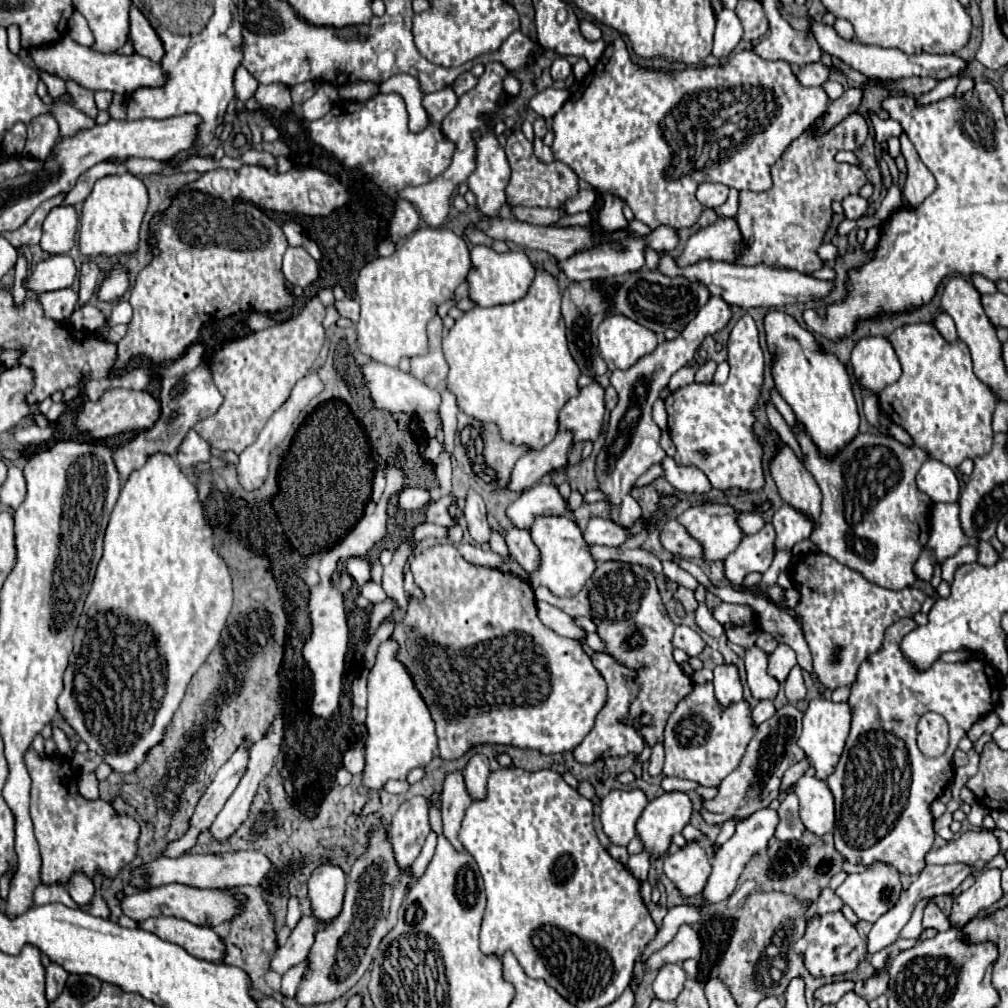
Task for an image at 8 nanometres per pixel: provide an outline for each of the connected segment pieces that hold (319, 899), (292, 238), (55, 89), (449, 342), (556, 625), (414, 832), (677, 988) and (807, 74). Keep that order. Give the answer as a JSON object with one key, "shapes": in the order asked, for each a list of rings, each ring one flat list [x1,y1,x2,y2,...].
{"shapes":[[[321,864,309,878,309,898,319,922,333,920,343,906,345,872,335,864]],[[287,222,287,224,283,224,283,232,285,232,287,242,289,242,291,246,301,246,301,244,303,244,303,230,301,230,299,224]],[[41,72,41,80,47,84,47,92,49,92,49,96,51,96,51,98,55,98,55,104,59,104,59,102,57,102,57,98,59,98,59,96,63,96,63,94,67,92,65,82,63,82,61,78,57,78,57,76,47,74,47,72]],[[539,264,535,268,537,272,525,298,493,308,475,306,457,318,455,326,443,338,443,352,451,368,447,384,457,396,461,412,483,422,495,422,505,442,543,448,557,434,557,416,561,408,579,392,577,380,581,370,577,368,567,346,565,322,561,320,563,296,559,290,559,280]],[[537,602,537,612,539,612,539,620,551,628,553,632,561,634,561,636,567,636,567,638,573,638,577,642,581,642,583,650,587,656,593,656,593,648,589,648,585,644,585,630,575,622,573,616,561,612,559,608,547,604,547,602]],[[413,796,405,800,397,810,391,824,391,842,399,868,407,868,419,856,427,834,431,832,427,820,429,800,425,796]],[[665,964,653,982,653,992,659,1000,673,1002,681,994,685,980,687,974,679,964]],[[823,62,807,64,807,66,801,68,801,72,797,74,797,78,799,78,799,82,801,82,803,86,821,86,821,84,829,78,831,70,841,72,837,66,825,66]]]}

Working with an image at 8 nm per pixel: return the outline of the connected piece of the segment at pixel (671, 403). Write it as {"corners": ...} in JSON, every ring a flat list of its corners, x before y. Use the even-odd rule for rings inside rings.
{"corners":[[745,314,733,328,727,344,731,372,725,384,687,384,665,398,669,436,677,448,677,464,689,464,705,472,713,488,761,490,765,480,761,472,761,446,753,440,753,408,763,384,763,352,759,346,757,326],[701,452,707,452,703,456]]}

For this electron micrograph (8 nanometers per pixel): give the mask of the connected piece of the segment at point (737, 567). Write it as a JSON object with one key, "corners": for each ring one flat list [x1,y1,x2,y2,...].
{"corners":[[765,524,763,530,759,530,753,536,745,536,735,552,731,552,723,564,725,564,725,576,739,586,743,576,749,572,765,572,775,556,775,538,773,524]]}

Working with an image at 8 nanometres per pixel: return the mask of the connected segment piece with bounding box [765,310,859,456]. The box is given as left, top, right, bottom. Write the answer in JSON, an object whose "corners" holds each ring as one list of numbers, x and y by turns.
{"corners":[[775,310,765,316,765,336,771,352,771,372,777,390,793,408,797,420,823,456,839,452,859,430,859,414,853,386,839,358,827,352,819,340,793,316]]}

